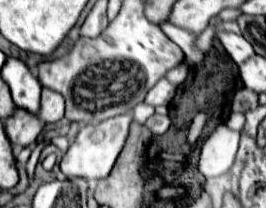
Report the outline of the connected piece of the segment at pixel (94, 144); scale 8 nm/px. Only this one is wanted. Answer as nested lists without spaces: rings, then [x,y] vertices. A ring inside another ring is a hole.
[[[116,115],[116,117],[110,117],[98,125],[88,125],[88,127],[82,127],[74,139],[74,143],[68,147],[68,151],[64,153],[64,157],[60,159],[60,171],[72,179],[72,177],[82,177],[82,179],[88,179],[88,181],[100,181],[102,177],[106,177],[122,147],[124,147],[124,141],[126,141],[126,135],[128,135],[128,125],[130,125],[132,117],[130,115]]]

